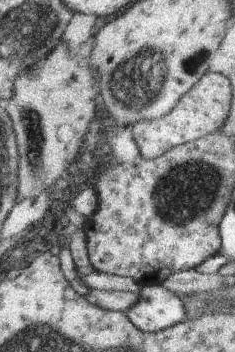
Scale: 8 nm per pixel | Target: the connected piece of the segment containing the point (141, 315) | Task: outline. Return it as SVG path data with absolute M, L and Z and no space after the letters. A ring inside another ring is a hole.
M161 284L140 288L137 302L124 314L143 333L155 333L179 323L184 315L183 304Z

